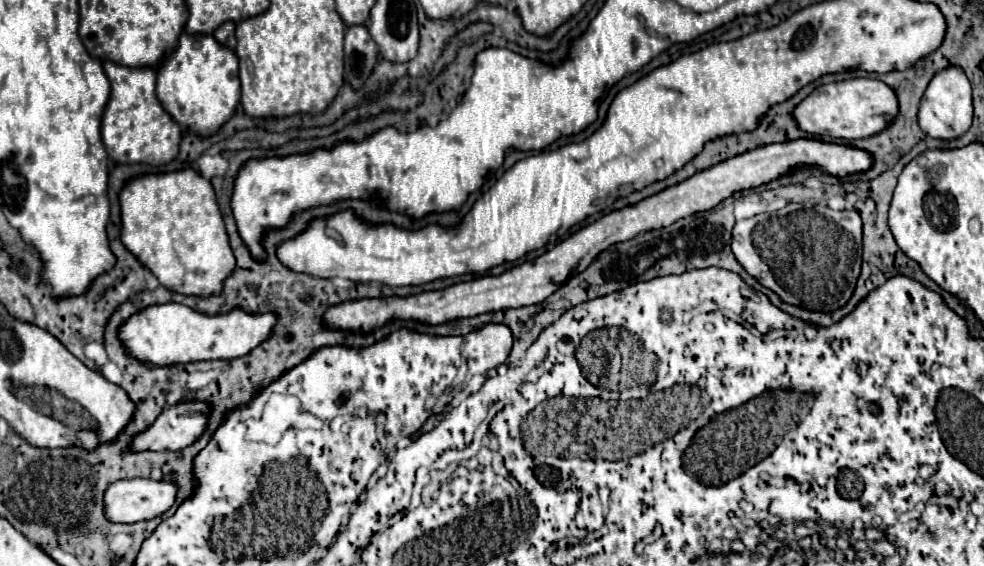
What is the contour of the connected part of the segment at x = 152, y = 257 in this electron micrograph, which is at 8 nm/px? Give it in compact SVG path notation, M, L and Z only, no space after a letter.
M194 169L136 177L122 189L120 205L122 243L162 287L182 295L220 295L236 259L210 181Z

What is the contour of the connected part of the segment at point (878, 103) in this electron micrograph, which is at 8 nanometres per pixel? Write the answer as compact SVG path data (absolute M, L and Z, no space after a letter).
M856 77L814 89L814 93L794 109L792 117L796 119L798 127L810 135L852 141L852 139L872 137L884 131L884 127L888 127L888 123L896 119L898 111L900 111L898 99L892 87L888 87L884 81L878 79Z

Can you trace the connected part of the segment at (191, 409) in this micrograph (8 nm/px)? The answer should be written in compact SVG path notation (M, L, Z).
M198 399L178 401L168 409L164 409L148 431L134 437L132 449L180 451L202 437L208 425L208 417L210 417L208 401Z

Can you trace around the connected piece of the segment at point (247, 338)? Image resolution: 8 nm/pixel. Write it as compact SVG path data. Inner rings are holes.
M166 303L152 305L136 315L132 315L120 327L120 339L124 341L128 353L150 365L170 365L170 363L190 363L208 359L236 359L248 355L256 345L266 341L276 325L274 313L244 313L234 309L228 315L204 315L186 305Z

